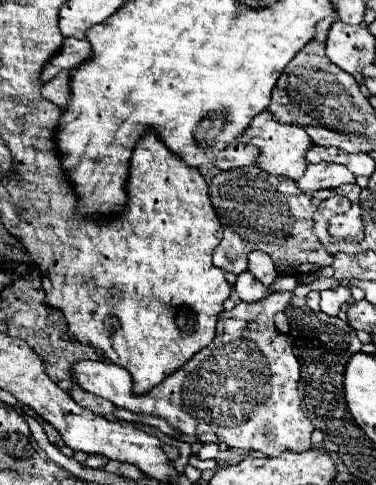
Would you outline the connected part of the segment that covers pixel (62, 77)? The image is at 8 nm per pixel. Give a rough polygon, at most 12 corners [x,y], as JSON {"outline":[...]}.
{"outline":[[61,70],[43,88],[57,106],[71,102],[69,70]]}

